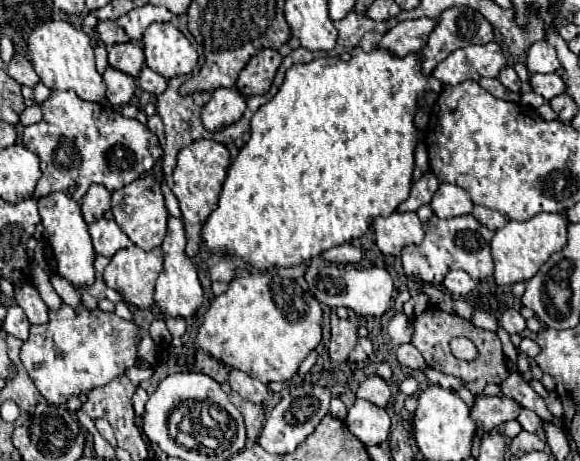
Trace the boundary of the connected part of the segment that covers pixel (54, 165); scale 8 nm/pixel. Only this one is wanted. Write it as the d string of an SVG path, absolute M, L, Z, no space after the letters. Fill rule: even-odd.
M54 90L40 108L44 114L42 122L28 126L22 136L24 146L40 158L42 178L34 190L36 198L58 190L78 202L94 182L114 192L146 174L162 156L158 138L144 124L124 118L108 104L86 102L74 90ZM118 154L132 154L134 162L126 164Z

